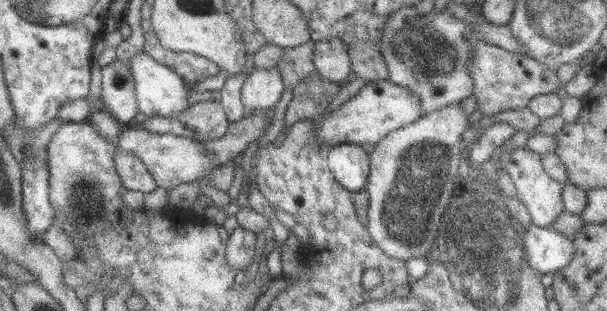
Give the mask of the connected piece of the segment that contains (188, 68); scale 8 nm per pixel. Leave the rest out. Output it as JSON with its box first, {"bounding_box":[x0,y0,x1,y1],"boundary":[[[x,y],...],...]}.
{"bounding_box":[143,30,219,86],"boundary":[[[152,30],[143,33],[143,37],[145,38],[143,52],[158,64],[174,70],[187,86],[204,81],[219,71],[218,67],[206,58],[187,52],[174,52],[163,47]]]}

